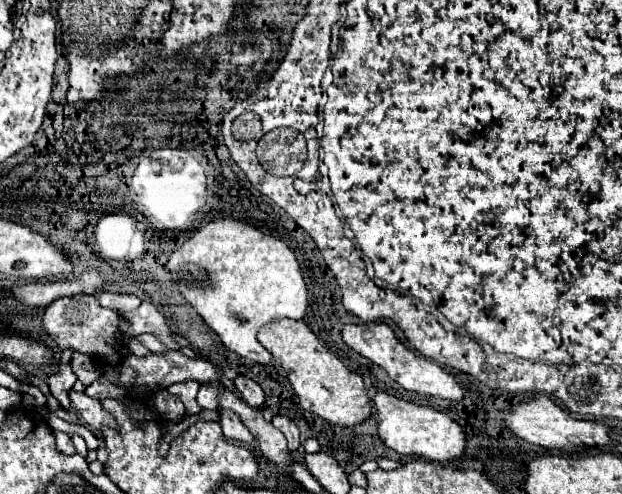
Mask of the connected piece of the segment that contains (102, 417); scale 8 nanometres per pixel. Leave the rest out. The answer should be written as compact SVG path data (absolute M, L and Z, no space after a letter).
M74 389L70 391L70 399L72 399L72 407L74 407L76 415L90 429L96 429L96 431L100 431L102 427L110 427L114 431L120 429L118 423L116 423L116 419L104 407L100 407L100 401L98 399L92 399L86 393L76 393Z

